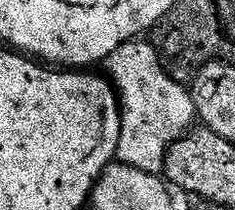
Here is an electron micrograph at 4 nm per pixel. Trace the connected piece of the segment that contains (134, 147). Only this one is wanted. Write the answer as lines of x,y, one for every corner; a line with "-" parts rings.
147,39
126,41
119,45
117,51
108,55
105,68
111,72
110,80
113,82
121,110
118,160
124,165
132,165
146,173
158,174
162,170
167,148
192,128
193,106
190,92
186,88
177,87
175,80
167,74
155,53
154,44
150,40
143,40

